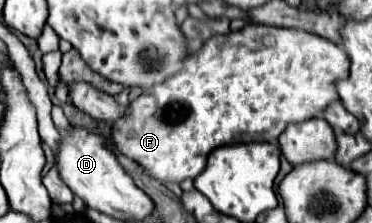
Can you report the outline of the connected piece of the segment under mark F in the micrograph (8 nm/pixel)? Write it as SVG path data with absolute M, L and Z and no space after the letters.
M247 24L239 32L209 38L197 54L183 62L183 68L175 76L133 100L127 106L127 114L111 128L111 138L125 156L141 164L159 182L197 178L205 170L207 156L213 148L243 142L277 144L287 124L321 116L339 98L335 82L345 76L349 76L349 56L331 40L299 28Z

